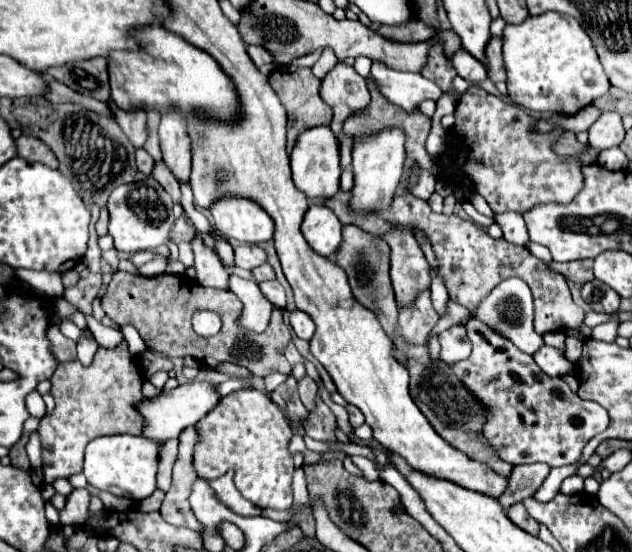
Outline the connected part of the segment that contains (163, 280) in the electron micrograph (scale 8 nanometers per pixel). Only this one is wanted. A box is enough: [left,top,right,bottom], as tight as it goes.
[100,271,290,377]

